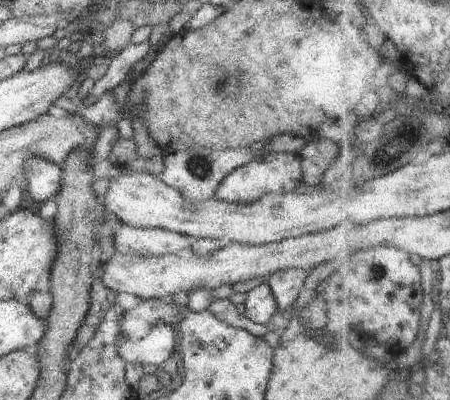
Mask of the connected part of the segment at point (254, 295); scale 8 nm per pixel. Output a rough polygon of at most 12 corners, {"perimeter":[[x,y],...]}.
{"perimeter":[[268,284],[246,292],[245,316],[265,326],[279,307]]}

